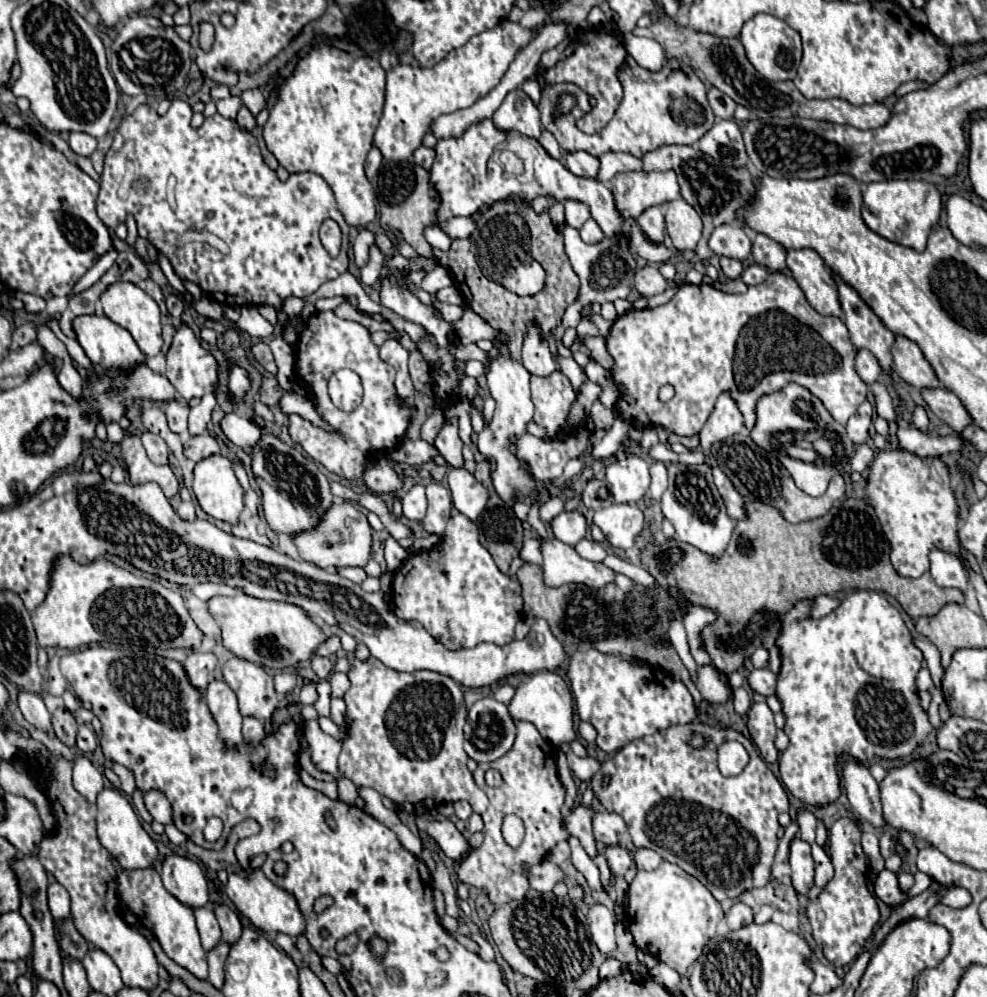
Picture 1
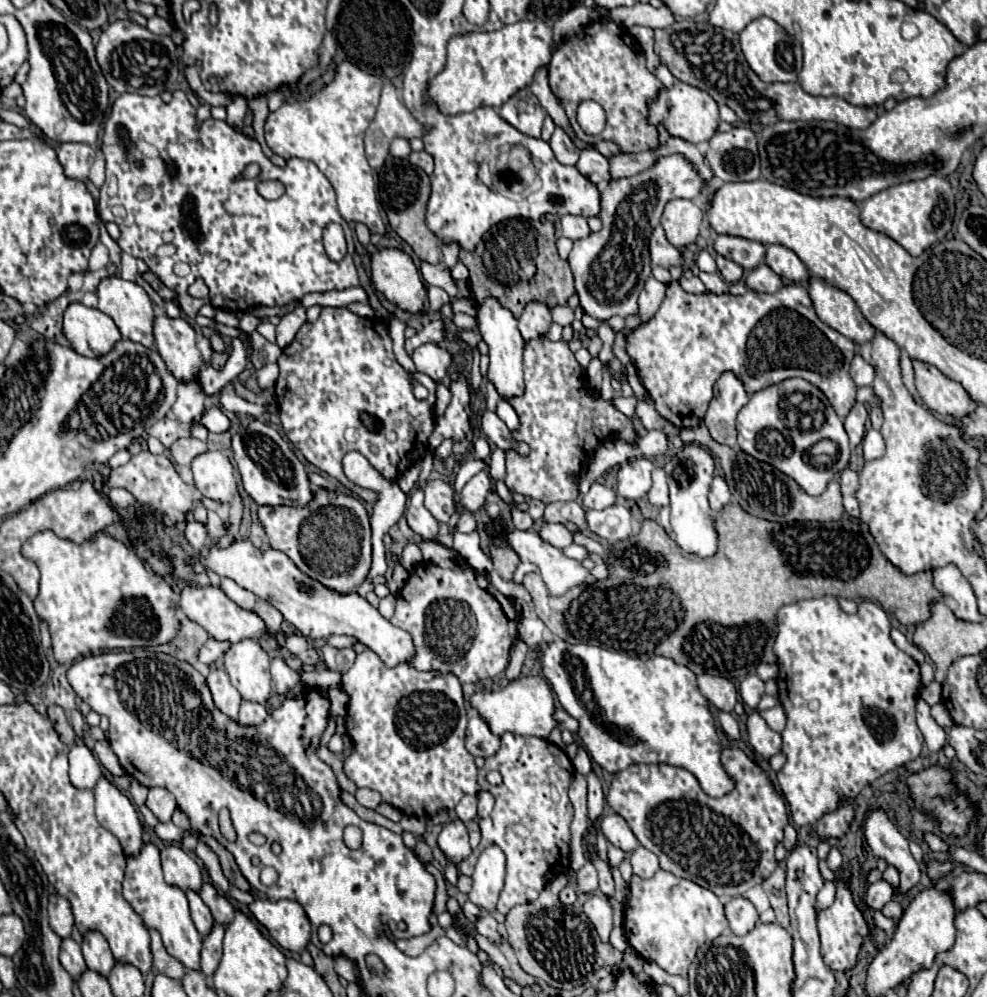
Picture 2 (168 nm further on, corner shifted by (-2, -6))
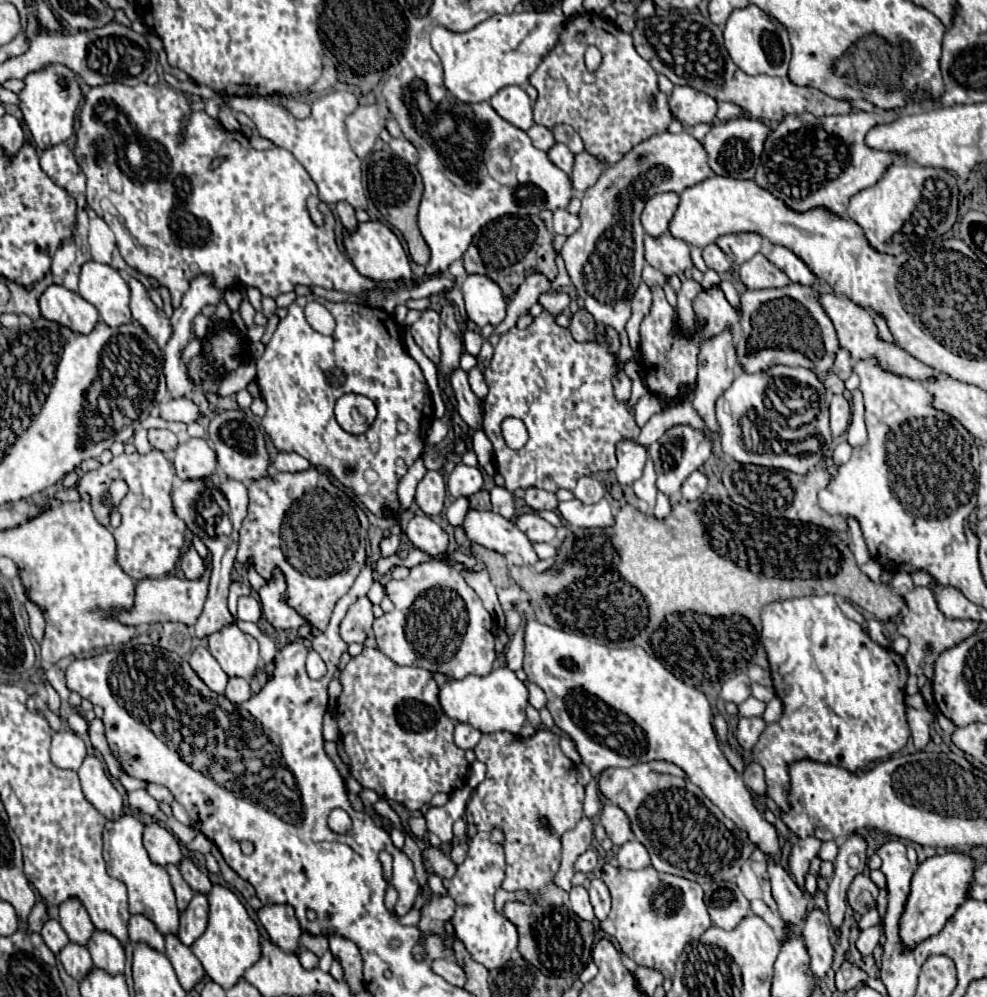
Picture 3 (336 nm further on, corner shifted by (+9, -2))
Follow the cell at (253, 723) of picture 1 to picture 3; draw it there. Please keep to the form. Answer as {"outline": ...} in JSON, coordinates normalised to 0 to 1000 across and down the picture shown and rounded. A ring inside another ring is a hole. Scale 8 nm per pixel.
{"outline":[[[232,681],[230,691],[228,691],[228,699],[234,705],[246,705],[246,703],[250,703],[254,699],[252,685],[248,681]]]}

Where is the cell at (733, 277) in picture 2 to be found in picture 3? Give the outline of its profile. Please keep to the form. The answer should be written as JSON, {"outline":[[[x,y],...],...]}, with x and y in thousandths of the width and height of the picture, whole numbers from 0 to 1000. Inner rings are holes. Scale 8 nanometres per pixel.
{"outline":[[[720,244],[720,246],[716,246],[716,248],[712,250],[712,260],[714,260],[716,268],[718,268],[718,270],[724,270],[726,274],[735,274],[735,272],[741,268],[739,258],[737,258],[724,244]]]}

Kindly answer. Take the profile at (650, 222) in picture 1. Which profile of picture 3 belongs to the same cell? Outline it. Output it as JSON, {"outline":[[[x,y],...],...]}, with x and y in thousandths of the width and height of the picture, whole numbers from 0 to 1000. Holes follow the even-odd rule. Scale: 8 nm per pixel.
{"outline":[[[676,234],[670,238],[653,236],[653,260],[660,268],[668,270],[676,278],[702,270],[698,246]]]}

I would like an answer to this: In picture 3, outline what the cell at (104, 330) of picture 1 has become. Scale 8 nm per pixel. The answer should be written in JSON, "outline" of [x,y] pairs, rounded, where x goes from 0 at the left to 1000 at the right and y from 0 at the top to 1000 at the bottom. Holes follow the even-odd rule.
{"outline":[[[50,286],[40,298],[40,310],[46,320],[68,326],[80,334],[92,334],[100,322],[98,310],[64,286]]]}

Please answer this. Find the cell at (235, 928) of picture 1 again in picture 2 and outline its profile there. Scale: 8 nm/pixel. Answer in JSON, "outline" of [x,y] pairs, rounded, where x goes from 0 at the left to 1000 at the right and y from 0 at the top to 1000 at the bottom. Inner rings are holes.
{"outline":[[[207,886],[203,892],[203,900],[205,904],[211,908],[215,920],[219,926],[225,926],[227,930],[233,926],[233,922],[237,922],[237,910],[235,906],[221,896],[221,892],[217,892],[213,886]]]}

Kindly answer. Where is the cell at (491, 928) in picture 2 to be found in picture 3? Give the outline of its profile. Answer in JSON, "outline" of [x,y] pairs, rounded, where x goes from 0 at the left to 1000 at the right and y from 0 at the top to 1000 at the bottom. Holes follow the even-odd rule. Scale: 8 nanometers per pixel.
{"outline":[[[483,836],[473,844],[473,858],[457,882],[449,882],[449,888],[455,900],[461,902],[461,918],[457,928],[461,932],[461,940],[471,948],[477,960],[491,968],[493,972],[508,970],[518,962],[518,956],[524,952],[524,932],[522,928],[502,912],[502,894],[508,890],[512,880],[512,858],[510,850],[497,846],[495,836]]]}

